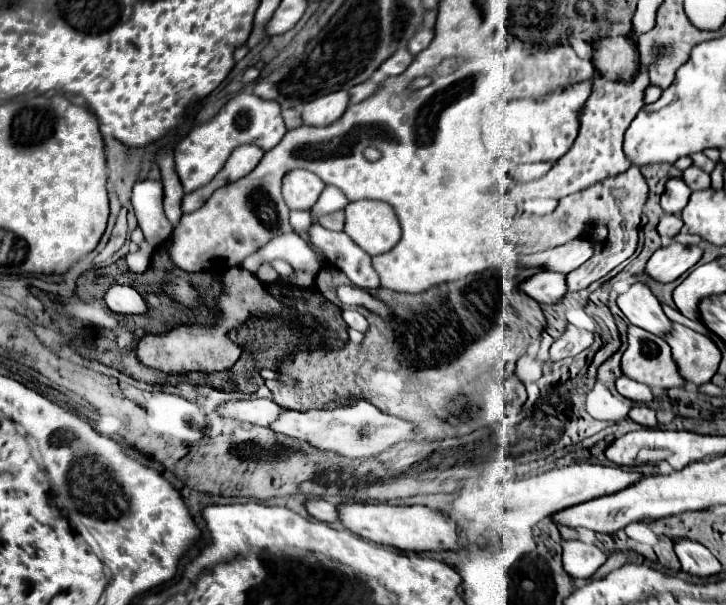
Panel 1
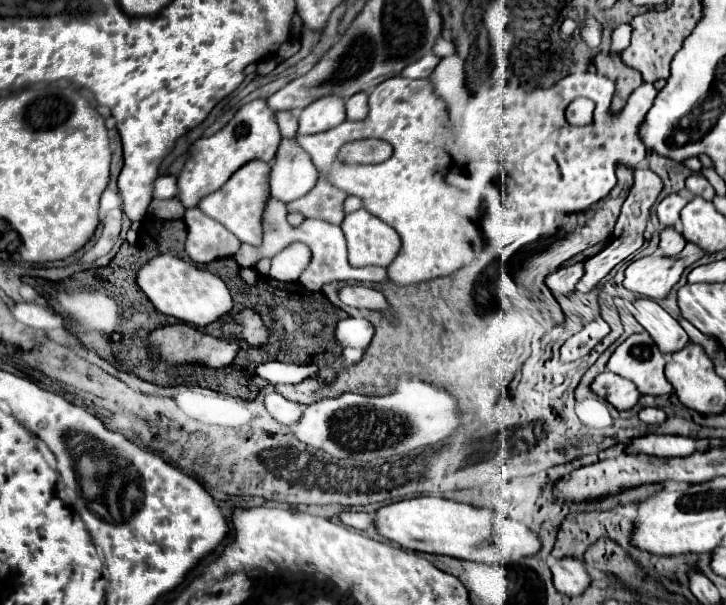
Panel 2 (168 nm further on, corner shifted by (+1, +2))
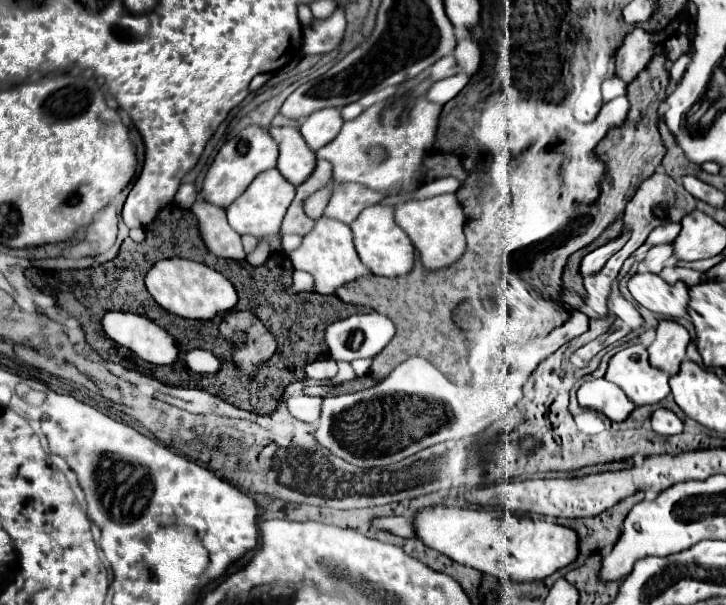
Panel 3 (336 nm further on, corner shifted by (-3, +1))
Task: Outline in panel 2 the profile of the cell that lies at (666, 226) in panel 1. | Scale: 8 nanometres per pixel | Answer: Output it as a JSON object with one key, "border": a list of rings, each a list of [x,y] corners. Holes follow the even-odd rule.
{"border":[[[662,228],[662,232],[660,232],[660,252],[664,256],[678,256],[684,246],[686,246],[686,240],[676,228]]]}

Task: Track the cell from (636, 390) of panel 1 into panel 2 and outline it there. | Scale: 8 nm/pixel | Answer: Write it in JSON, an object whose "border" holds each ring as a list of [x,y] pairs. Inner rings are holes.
{"border":[[[602,372],[594,378],[592,382],[592,390],[606,398],[612,406],[616,406],[618,410],[630,410],[638,400],[640,400],[640,392],[636,388],[636,384],[632,384],[632,380],[616,376],[612,372]]]}

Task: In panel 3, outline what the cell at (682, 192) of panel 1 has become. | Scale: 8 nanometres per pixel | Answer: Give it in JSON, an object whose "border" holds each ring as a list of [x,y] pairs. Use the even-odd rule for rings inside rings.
{"border":[[[664,223],[664,225],[660,225],[660,227],[656,227],[654,229],[654,233],[650,233],[648,237],[646,237],[646,245],[662,245],[662,243],[672,243],[674,239],[676,239],[676,235],[678,235],[678,231],[680,231],[680,225],[678,223]]]}

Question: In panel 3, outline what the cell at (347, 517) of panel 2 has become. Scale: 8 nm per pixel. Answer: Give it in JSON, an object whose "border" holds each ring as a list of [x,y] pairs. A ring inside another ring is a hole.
{"border":[[[382,517],[382,519],[374,519],[374,525],[378,529],[386,529],[386,531],[400,535],[400,537],[414,537],[416,535],[414,523],[408,517]]]}

